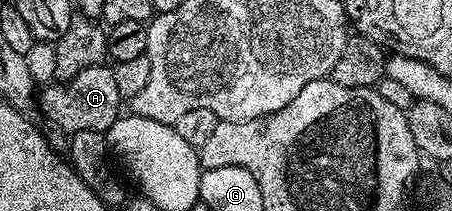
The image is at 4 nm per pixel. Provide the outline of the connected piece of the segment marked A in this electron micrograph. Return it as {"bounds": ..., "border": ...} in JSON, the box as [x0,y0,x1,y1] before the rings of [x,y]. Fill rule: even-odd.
{"bounds":[38,64,122,135],"border":[[[107,64],[86,67],[78,75],[61,80],[60,85],[52,85],[38,97],[39,112],[44,112],[53,121],[55,128],[65,135],[78,131],[98,131],[105,134],[108,128],[121,116],[122,98],[118,95],[118,86],[114,71]]]}

